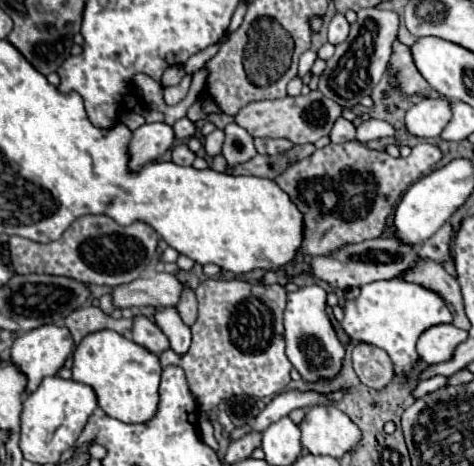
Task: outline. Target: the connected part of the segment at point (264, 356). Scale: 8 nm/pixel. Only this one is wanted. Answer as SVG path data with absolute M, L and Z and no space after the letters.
M209 278L197 288L199 302L199 318L193 324L193 344L187 356L175 356L175 352L167 350L159 356L161 366L179 366L187 374L189 390L197 400L199 408L209 412L227 400L231 394L249 394L253 398L269 398L285 390L291 382L291 362L285 356L285 340L283 340L283 312L285 312L285 296L281 284L249 284L245 280L215 280Z

